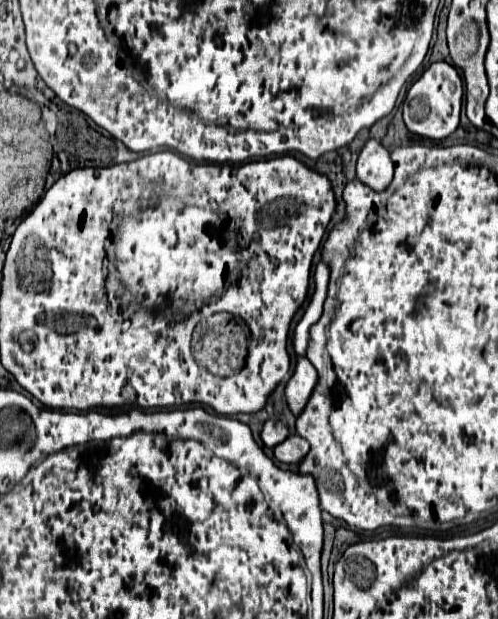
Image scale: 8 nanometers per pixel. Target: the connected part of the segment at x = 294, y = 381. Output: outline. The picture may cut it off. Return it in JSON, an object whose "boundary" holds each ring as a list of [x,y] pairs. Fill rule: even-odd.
{"boundary":[[[298,357],[294,375],[286,383],[286,401],[294,415],[302,413],[302,409],[306,407],[306,403],[312,397],[316,383],[318,383],[318,373],[316,373],[314,365],[306,357]]]}

